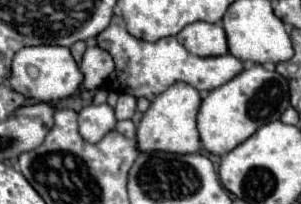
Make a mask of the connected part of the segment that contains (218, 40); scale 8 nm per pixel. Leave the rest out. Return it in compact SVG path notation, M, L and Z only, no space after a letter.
M191 23L179 31L177 41L197 57L219 57L227 55L225 31L217 23Z

